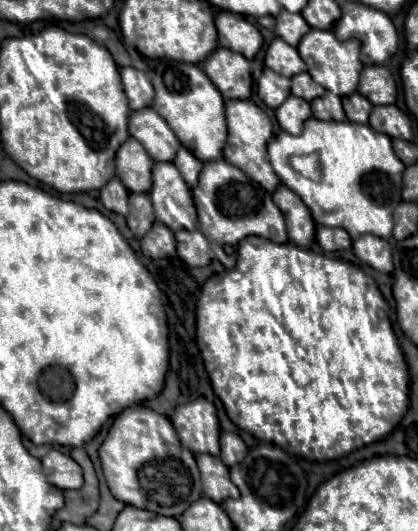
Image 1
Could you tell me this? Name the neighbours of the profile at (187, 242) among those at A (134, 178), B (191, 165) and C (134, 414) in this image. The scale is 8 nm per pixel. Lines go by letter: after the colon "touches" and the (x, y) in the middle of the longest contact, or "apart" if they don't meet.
A: apart
B: apart
C: apart

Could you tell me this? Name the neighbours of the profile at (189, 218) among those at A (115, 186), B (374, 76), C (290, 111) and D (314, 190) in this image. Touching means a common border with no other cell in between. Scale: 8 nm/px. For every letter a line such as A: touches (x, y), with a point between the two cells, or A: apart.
A: apart
B: apart
C: apart
D: apart

